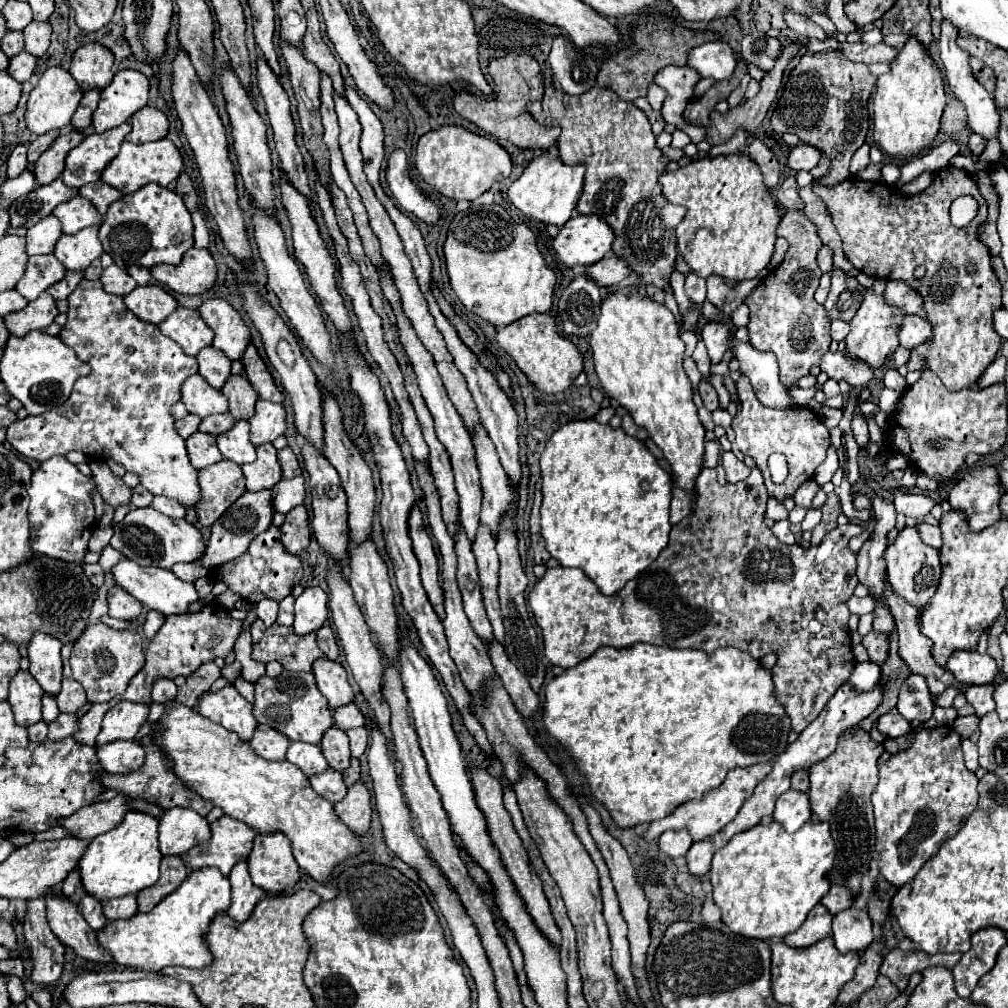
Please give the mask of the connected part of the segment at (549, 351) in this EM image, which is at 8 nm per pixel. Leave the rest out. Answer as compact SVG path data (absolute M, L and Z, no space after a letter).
M548 313L526 315L506 327L498 329L496 341L514 359L514 363L528 377L528 381L534 383L536 389L540 389L544 393L566 391L572 385L572 381L578 377L578 373L582 371L580 351L556 331L554 317Z

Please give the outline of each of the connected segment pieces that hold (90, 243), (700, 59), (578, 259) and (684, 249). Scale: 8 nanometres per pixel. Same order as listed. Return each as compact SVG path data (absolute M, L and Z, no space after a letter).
M84 227L74 235L62 233L54 255L68 271L84 271L102 253L102 243L98 241L98 227Z
M704 43L700 47L694 47L688 55L688 67L696 69L702 79L710 77L714 81L730 79L736 67L734 51L728 43Z
M576 215L554 237L554 251L566 267L592 265L612 247L614 233L596 215Z
M746 153L690 161L674 173L664 173L660 185L662 195L670 203L688 209L676 227L676 244L678 253L696 275L704 279L720 275L730 281L742 281L758 277L770 263L780 213L762 183L758 165Z

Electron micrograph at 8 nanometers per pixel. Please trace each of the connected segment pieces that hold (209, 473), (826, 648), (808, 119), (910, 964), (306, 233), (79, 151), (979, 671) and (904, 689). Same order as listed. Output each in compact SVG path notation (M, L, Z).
M224 459L198 471L198 479L202 497L198 499L196 515L202 525L210 527L246 491L244 475L240 465Z
M704 467L696 479L696 491L698 511L672 527L668 547L622 593L612 597L602 595L580 569L546 569L544 577L528 595L534 621L542 629L544 655L552 665L568 669L606 645L626 649L636 643L650 643L672 649L702 649L706 653L730 645L748 651L754 659L776 653L778 661L772 667L774 693L792 721L792 731L802 733L830 701L830 695L848 681L856 665L846 601L852 597L858 579L856 555L848 549L848 539L854 533L866 531L866 527L854 523L840 525L820 545L808 549L780 543L764 523L768 493L758 467L754 467L748 479L734 485L720 485L716 481L716 469Z
M838 49L822 51L822 53L804 53L800 57L800 63L790 73L782 97L778 99L778 107L772 113L772 129L778 135L794 133L800 137L802 143L808 143L818 151L824 151L824 155L830 159L830 173L822 175L818 179L820 183L838 183L848 179L848 163L854 151L864 145L868 133L868 99L874 85L876 85L876 77L870 73L870 69L862 63L848 61Z
M892 949L884 955L884 963L880 967L880 973L886 975L898 987L898 991L902 993L902 991L906 991L912 973L922 973L924 969L934 967L934 965L944 965L944 967L952 969L954 963L958 963L960 957L962 957L962 953L924 955L922 951L902 953L900 949Z
M282 173L282 177L280 177L280 193L282 193L282 205L284 205L286 213L288 213L290 227L292 227L292 241L294 241L296 259L306 267L306 275L310 279L310 285L316 291L316 295L320 297L320 303L322 303L322 309L326 311L326 315L334 321L334 325L340 331L352 335L348 309L344 307L344 299L340 297L340 293L336 289L336 267L334 267L334 261L332 261L332 257L330 257L330 253L326 249L326 243L322 241L322 237L318 233L318 227L316 227L316 223L312 219L308 199L302 193L298 193L298 189L286 179L286 173Z
M122 123L104 133L90 133L84 137L80 145L76 145L68 157L66 167L62 171L62 181L68 187L82 187L86 183L94 183L100 179L108 161L112 161L124 137L130 133L130 123Z
M954 651L946 667L960 683L968 685L994 683L998 677L996 661L990 655L980 655L978 651Z
M910 673L906 677L898 693L896 709L904 719L918 721L922 725L932 717L934 701L932 701L930 689L926 687L926 679L922 679L922 675Z

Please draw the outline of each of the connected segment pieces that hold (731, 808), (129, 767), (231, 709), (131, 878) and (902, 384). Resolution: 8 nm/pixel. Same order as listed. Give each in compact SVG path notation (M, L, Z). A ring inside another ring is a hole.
M770 763L752 765L752 767L744 767L744 769L740 769L740 767L738 767L738 769L732 769L732 771L726 775L724 783L722 783L720 787L712 789L710 793L706 793L702 801L688 801L688 803L682 803L680 807L676 807L676 809L674 809L670 815L666 815L664 819L652 821L652 823L644 829L642 837L644 837L646 841L654 841L654 839L658 839L666 829L686 829L694 841L702 841L702 839L708 839L708 837L716 835L724 825L728 825L728 823L736 817L736 813L740 811L740 807L744 805L744 801L752 797L756 785L758 785L762 779L766 779L766 775L770 773L770 769L772 769Z
M114 741L96 749L98 763L106 773L130 773L144 763L144 749L136 741Z
M226 685L216 693L208 691L198 697L198 713L228 731L238 733L244 741L248 741L256 729L252 705L234 689L234 685Z
M128 811L124 815L120 827L114 827L112 831L98 835L94 841L90 841L90 845L86 847L86 855L82 855L82 859L80 859L80 877L82 877L86 893L90 893L102 901L102 899L110 899L110 897L138 893L140 889L154 885L158 881L158 867L160 867L160 859L162 859L162 853L158 849L158 823L160 823L160 819L154 815L140 813L140 811Z
M888 369L886 375L884 375L884 385L898 391L898 393L904 393L906 391L906 379L896 371L896 369Z

